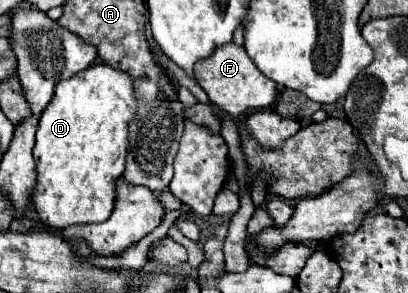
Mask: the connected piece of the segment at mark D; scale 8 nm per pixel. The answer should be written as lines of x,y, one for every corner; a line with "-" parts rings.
91,64
73,78
55,84
55,94
39,118
37,144
33,148
37,164
33,204
43,224
63,230
71,224
97,224
109,218
115,200
115,182
123,176
127,166
129,122
135,120
135,114
137,98
131,76
109,64

